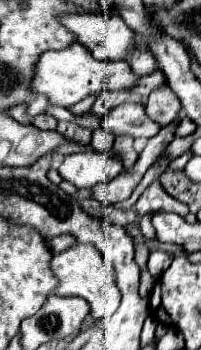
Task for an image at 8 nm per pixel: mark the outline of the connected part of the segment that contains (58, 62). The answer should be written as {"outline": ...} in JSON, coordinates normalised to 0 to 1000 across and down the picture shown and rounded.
{"outline":[[[363,123],[294,146],[224,146],[184,180],[174,180],[174,214],[154,226],[144,254],[184,271],[234,271],[244,294],[353,306],[423,283],[443,266],[502,266],[502,260],[642,260],[662,237],[682,231],[682,214],[652,203],[652,191],[622,174],[483,174],[453,163],[453,151],[393,129]]]}

